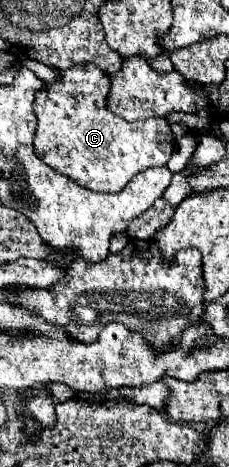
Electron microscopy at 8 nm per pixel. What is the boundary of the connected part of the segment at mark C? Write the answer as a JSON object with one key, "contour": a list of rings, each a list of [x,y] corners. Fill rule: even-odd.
{"contour":[[[80,64],[64,70],[64,76],[56,84],[36,92],[34,112],[38,118],[34,134],[36,156],[54,168],[58,174],[68,176],[76,184],[94,192],[120,192],[136,174],[152,166],[166,166],[174,152],[174,134],[164,118],[146,118],[128,122],[106,110],[106,98],[110,90],[110,78],[96,64]]]}

